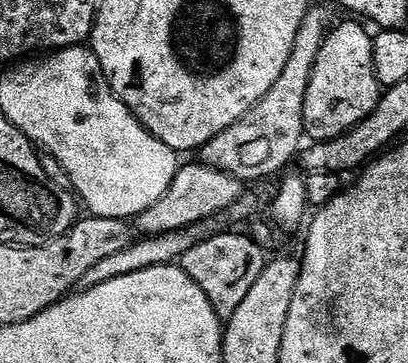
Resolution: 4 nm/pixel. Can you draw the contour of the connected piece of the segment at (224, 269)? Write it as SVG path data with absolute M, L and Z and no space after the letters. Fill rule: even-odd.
M211 233L183 255L181 266L185 274L193 277L197 285L201 285L205 297L209 297L209 305L213 305L219 318L226 321L233 317L233 313L237 313L237 308L241 301L245 301L249 289L253 289L257 277L261 277L261 269L269 262L268 256L263 255L266 255L264 248L260 247L250 234Z

